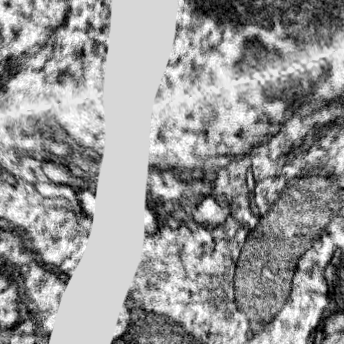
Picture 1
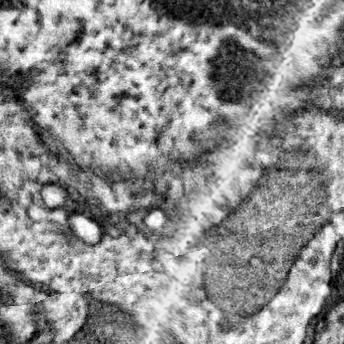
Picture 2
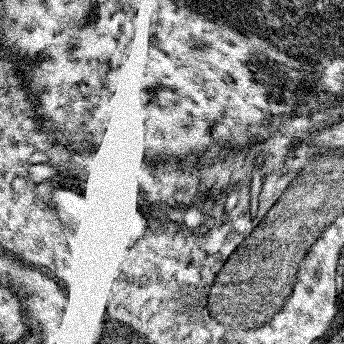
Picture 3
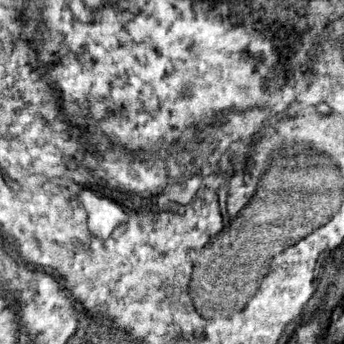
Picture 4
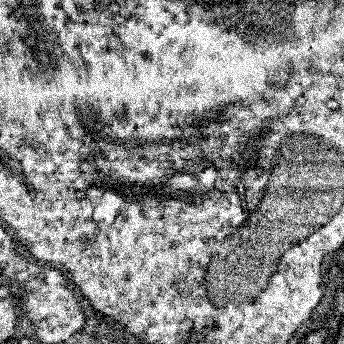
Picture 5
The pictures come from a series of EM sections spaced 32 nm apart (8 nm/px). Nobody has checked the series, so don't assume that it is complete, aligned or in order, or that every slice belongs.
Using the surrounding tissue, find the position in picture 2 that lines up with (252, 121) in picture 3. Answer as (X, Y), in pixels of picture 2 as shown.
(196, 127)

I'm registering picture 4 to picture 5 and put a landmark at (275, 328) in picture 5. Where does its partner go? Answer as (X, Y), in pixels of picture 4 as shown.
(264, 330)

